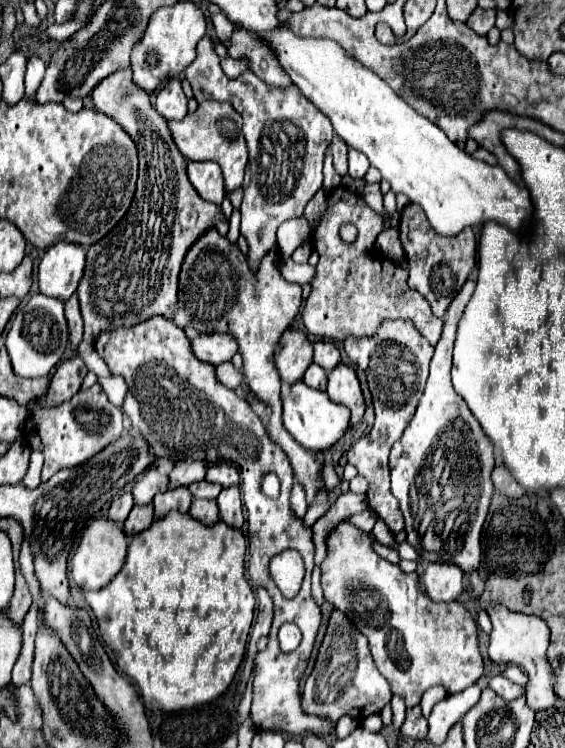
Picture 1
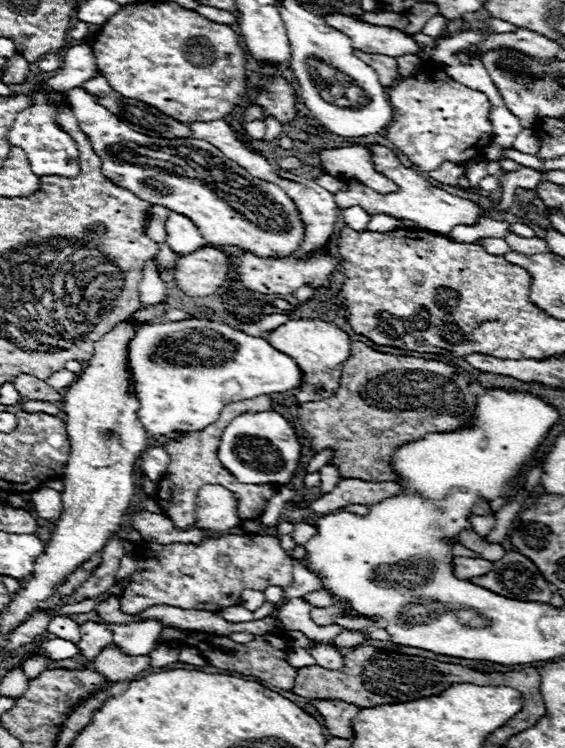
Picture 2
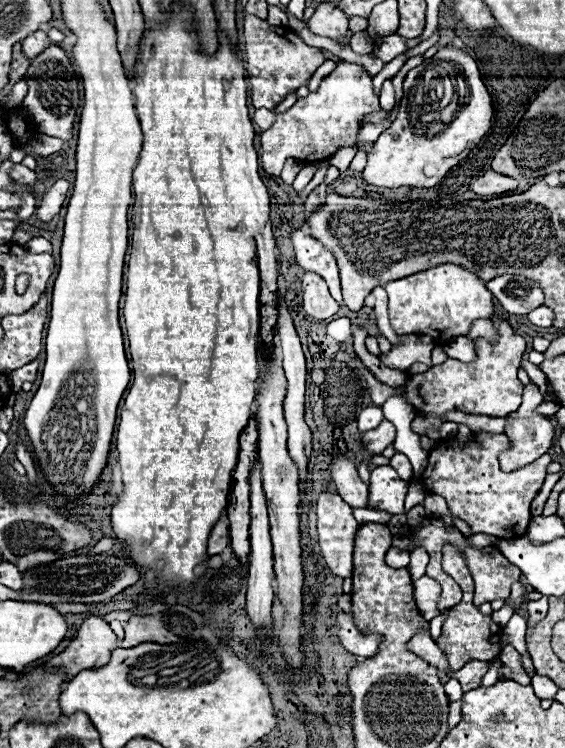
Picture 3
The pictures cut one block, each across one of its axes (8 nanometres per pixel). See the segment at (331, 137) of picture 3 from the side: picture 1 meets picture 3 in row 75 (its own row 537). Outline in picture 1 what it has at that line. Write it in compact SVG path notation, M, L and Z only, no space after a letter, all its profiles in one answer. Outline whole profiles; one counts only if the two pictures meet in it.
M346 520L346 522L340 522L340 524L334 528L334 532L330 534L330 538L328 538L328 556L326 556L326 560L322 562L320 568L322 568L322 590L324 590L324 598L326 598L334 608L348 612L348 616L352 618L354 626L356 626L360 632L364 632L364 636L366 636L368 642L370 642L370 650L372 650L372 656L374 656L374 662L376 662L378 672L390 682L392 694L398 694L398 696L404 698L406 706L416 706L416 704L420 704L422 694L424 694L430 686L440 686L440 684L442 684L442 686L448 690L448 694L456 694L456 692L462 692L464 688L472 686L472 684L482 676L482 656L480 656L480 650L478 650L478 626L476 626L476 620L472 618L472 614L466 610L466 606L460 604L460 602L456 602L456 600L454 600L454 608L452 608L450 604L436 604L436 602L432 602L432 600L424 594L424 590L420 588L420 576L418 576L416 572L410 572L410 574L408 574L408 572L402 572L398 564L392 564L392 562L380 558L380 556L374 552L372 542L370 542L370 534L358 530L358 528L352 526L348 520Z

